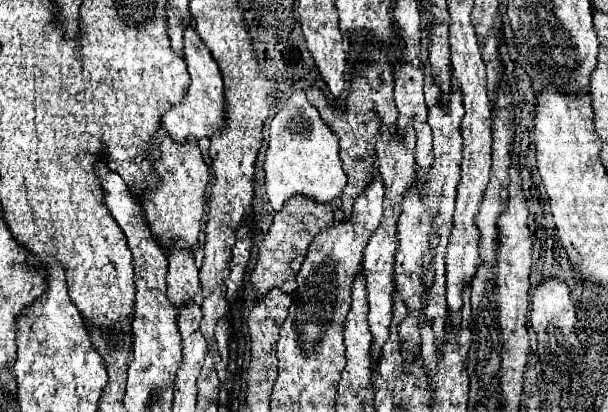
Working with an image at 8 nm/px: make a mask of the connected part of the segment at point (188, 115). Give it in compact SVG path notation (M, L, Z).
M183 20L181 26L183 26L183 40L185 40L185 62L187 62L187 72L191 76L191 84L187 88L187 94L183 96L183 102L179 102L179 106L171 106L171 110L167 110L167 114L163 114L161 118L163 126L177 142L185 142L189 136L195 136L197 140L211 138L217 130L225 128L223 126L225 124L223 80L217 62L213 60L209 48L203 44L203 40L193 30L193 26L187 20Z

